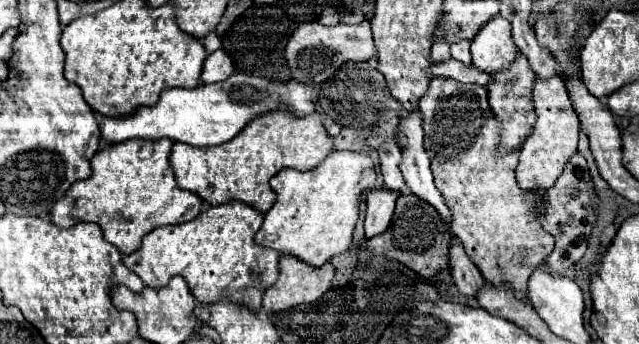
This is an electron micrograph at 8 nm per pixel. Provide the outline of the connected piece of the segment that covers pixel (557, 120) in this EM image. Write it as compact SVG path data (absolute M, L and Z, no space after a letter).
M553 75L547 79L535 77L533 105L535 105L537 121L535 121L531 135L523 143L523 151L521 151L519 167L517 167L517 181L519 181L521 189L531 189L531 187L549 189L555 183L555 179L563 173L567 159L577 153L579 117L567 95L565 81L559 75Z

